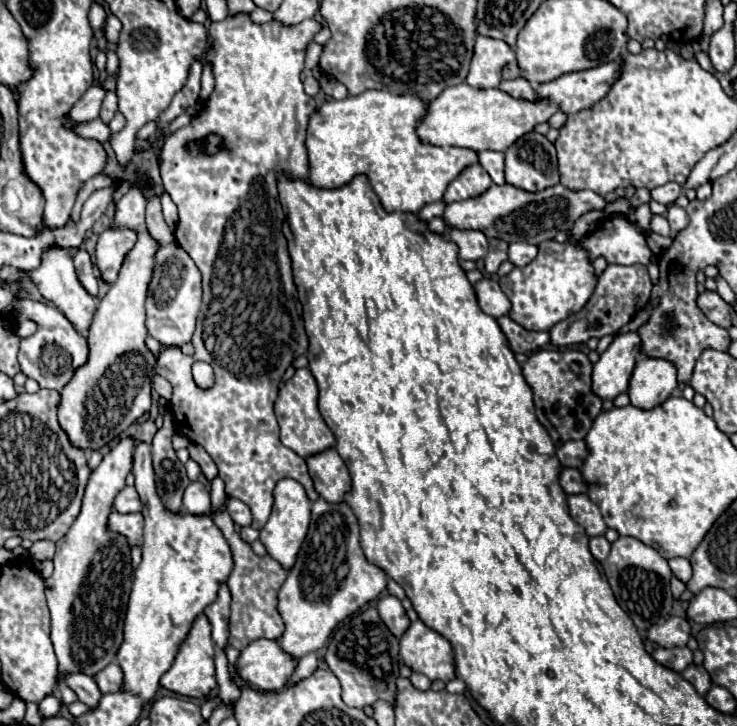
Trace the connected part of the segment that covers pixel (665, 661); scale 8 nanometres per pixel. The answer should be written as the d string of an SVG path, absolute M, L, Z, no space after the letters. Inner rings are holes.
M686 646L684 648L670 648L670 650L668 648L656 648L652 652L652 658L658 664L662 664L674 672L682 672L686 666L692 664L692 652Z

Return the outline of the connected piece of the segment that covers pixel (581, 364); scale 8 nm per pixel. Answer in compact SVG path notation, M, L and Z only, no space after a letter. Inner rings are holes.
M538 350L522 366L524 378L534 392L534 406L540 424L548 430L556 448L568 440L580 440L588 434L592 422L602 412L602 400L590 390L592 362L580 350Z

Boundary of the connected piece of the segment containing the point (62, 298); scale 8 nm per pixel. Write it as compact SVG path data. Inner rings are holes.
M48 248L42 256L42 264L40 268L28 272L28 276L32 278L32 282L38 286L40 294L52 302L58 310L64 312L64 316L72 322L72 326L82 334L90 328L92 324L92 318L94 318L94 312L96 312L96 298L92 298L84 288L82 284L78 282L76 278L76 272L74 272L74 264L72 264L72 258L68 256L68 250L62 250L62 248Z

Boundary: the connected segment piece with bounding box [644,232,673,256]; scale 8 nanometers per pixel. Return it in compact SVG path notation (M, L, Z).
M646 232L644 234L644 238L646 238L646 244L648 244L648 248L658 256L658 254L662 254L668 246L672 243L673 238L660 236L660 234L656 234L656 232Z

